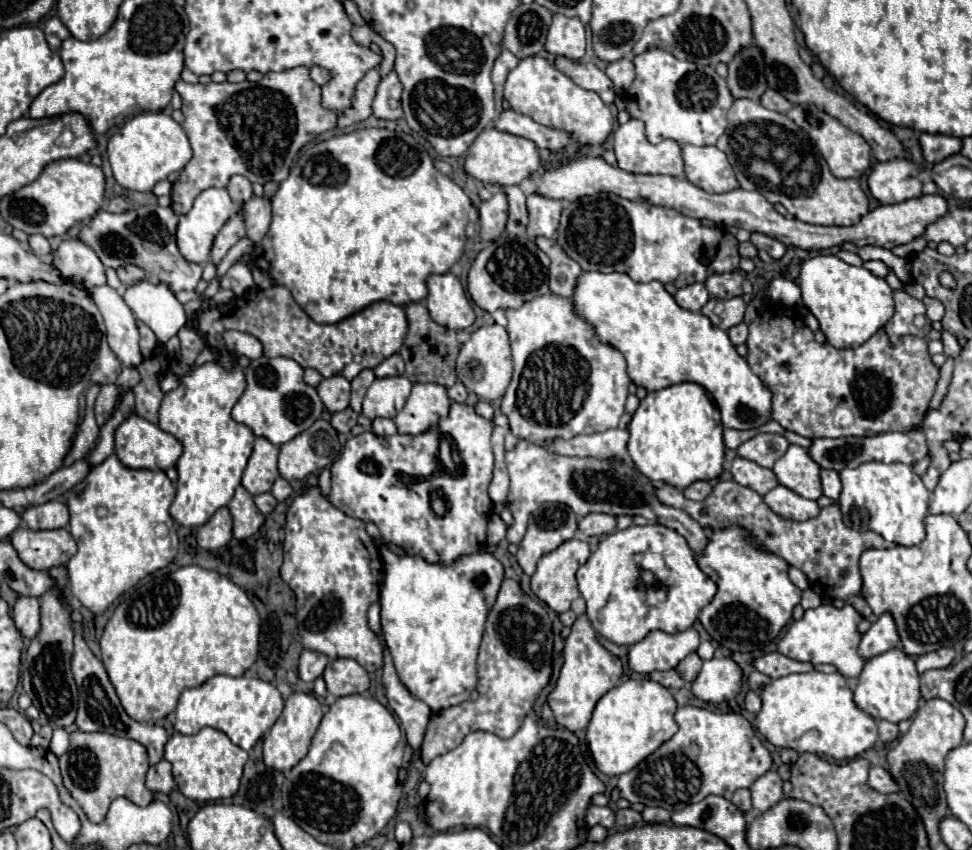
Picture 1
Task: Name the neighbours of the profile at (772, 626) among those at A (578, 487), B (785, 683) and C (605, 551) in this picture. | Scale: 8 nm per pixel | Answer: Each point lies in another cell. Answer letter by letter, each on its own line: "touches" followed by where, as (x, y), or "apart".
A: touches (705, 544)
B: apart
C: touches (711, 579)

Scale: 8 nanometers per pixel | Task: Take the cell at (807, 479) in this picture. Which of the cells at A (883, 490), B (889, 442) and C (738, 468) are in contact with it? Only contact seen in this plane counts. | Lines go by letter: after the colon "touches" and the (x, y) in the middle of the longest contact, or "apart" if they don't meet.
A: apart
B: touches (812, 459)
C: touches (775, 476)

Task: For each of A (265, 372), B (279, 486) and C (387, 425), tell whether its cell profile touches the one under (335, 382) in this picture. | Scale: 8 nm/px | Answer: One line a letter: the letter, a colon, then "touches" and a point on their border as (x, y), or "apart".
A: touches (319, 397)
B: apart
C: apart

